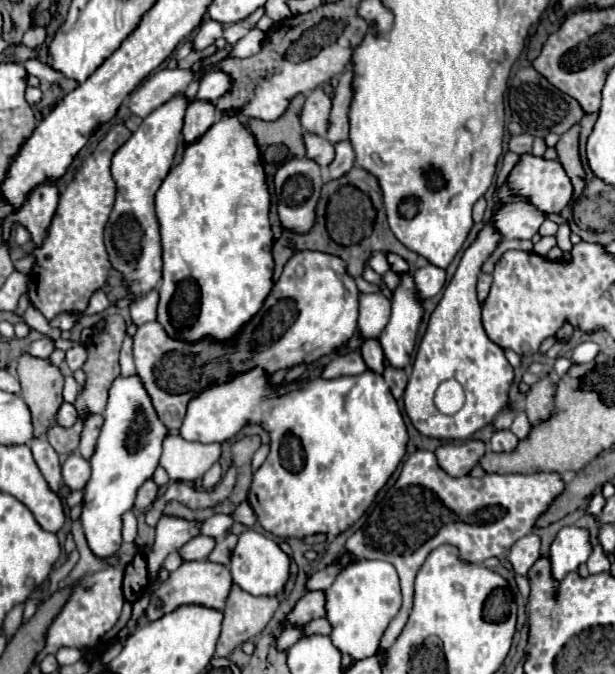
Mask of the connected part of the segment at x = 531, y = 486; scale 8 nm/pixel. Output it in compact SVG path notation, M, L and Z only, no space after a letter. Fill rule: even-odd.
M414 451L408 455L398 481L368 515L364 527L346 541L346 549L358 559L382 559L392 563L402 583L404 603L388 625L380 649L388 651L402 633L412 611L414 577L430 551L444 543L456 545L460 557L476 565L482 565L490 557L502 557L520 537L532 533L532 521L544 513L544 505L548 505L560 489L564 489L564 481L556 473L450 477L438 467L432 451Z

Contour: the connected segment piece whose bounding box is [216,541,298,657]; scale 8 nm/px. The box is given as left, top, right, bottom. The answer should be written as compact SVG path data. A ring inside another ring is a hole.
M286 541L280 543L280 549L290 557L290 577L288 577L288 583L286 583L282 595L274 595L274 597L266 597L266 595L254 597L254 595L242 591L238 585L232 585L230 595L228 595L228 601L226 601L226 607L224 607L224 611L222 611L222 613L224 613L222 633L220 633L220 639L218 639L218 645L216 645L216 655L218 655L218 657L228 657L228 655L230 655L236 647L240 647L244 641L256 637L256 635L268 625L268 621L272 619L272 615L274 615L274 611L278 609L280 601L286 599L286 597L290 595L290 591L294 589L296 575L298 575L298 567L296 567L296 561L292 559L292 549L290 549L290 545L288 545Z

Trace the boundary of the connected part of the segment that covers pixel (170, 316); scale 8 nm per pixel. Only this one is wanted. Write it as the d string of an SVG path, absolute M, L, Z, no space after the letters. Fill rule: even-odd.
M222 115L222 119L218 123L214 123L208 133L204 133L204 137L200 137L200 141L196 141L194 145L188 145L184 149L184 159L180 165L174 167L174 171L170 171L162 183L162 187L156 193L156 215L160 221L160 231L162 231L162 281L160 281L160 289L158 289L158 309L156 309L156 321L164 327L166 335L174 337L174 339L182 339L188 343L198 343L202 339L212 339L216 343L230 343L238 337L238 333L242 331L242 327L246 323L252 321L252 317L262 309L268 293L274 287L272 281L272 271L274 271L274 257L272 257L272 227L270 227L270 193L266 187L266 175L260 163L260 153L256 149L256 143L252 141L252 135L248 133L248 129L244 129L244 125L238 121L236 115Z

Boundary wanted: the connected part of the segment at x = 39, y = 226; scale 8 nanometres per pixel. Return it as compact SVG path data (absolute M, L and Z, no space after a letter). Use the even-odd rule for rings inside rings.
M54 183L40 185L40 189L34 189L34 193L28 197L28 201L16 213L11 213L2 222L2 243L9 242L13 224L22 223L28 229L34 245L42 247L42 241L52 223L56 205L58 205L58 189Z

